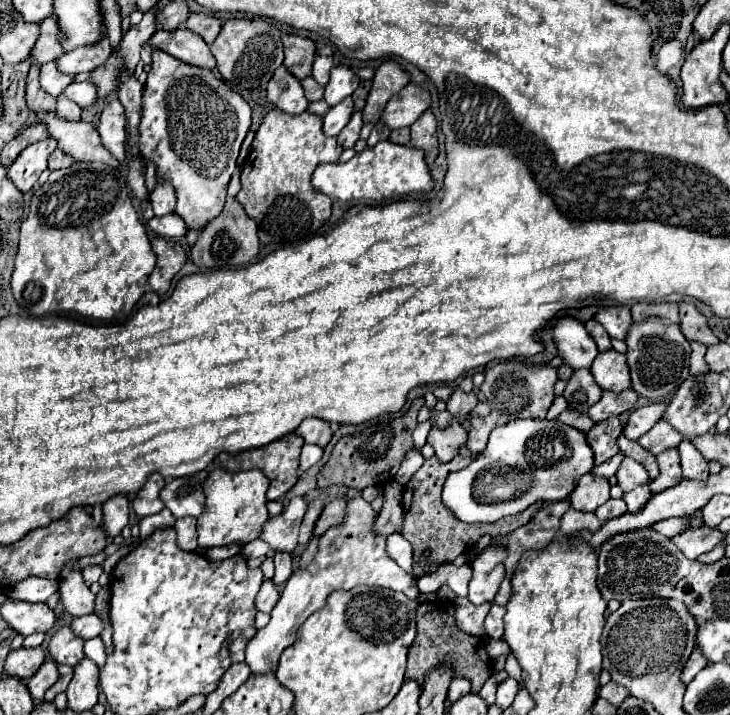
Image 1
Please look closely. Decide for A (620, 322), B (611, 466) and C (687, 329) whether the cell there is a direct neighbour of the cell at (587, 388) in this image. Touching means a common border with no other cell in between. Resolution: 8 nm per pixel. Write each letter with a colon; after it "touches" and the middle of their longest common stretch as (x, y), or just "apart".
A: apart
B: apart
C: apart

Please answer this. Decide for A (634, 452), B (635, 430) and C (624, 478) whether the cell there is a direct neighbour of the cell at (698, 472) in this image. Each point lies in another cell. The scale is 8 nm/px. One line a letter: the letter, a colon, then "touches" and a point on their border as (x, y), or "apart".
A: apart
B: apart
C: apart

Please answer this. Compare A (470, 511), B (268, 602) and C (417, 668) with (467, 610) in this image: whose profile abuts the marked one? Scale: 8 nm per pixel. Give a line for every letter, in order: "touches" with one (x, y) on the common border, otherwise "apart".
A: apart
B: apart
C: touches (462, 629)

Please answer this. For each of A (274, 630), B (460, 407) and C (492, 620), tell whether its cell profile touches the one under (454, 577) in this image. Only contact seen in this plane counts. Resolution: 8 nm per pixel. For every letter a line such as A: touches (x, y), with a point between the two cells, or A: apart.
A: touches (417, 586)
B: apart
C: apart

